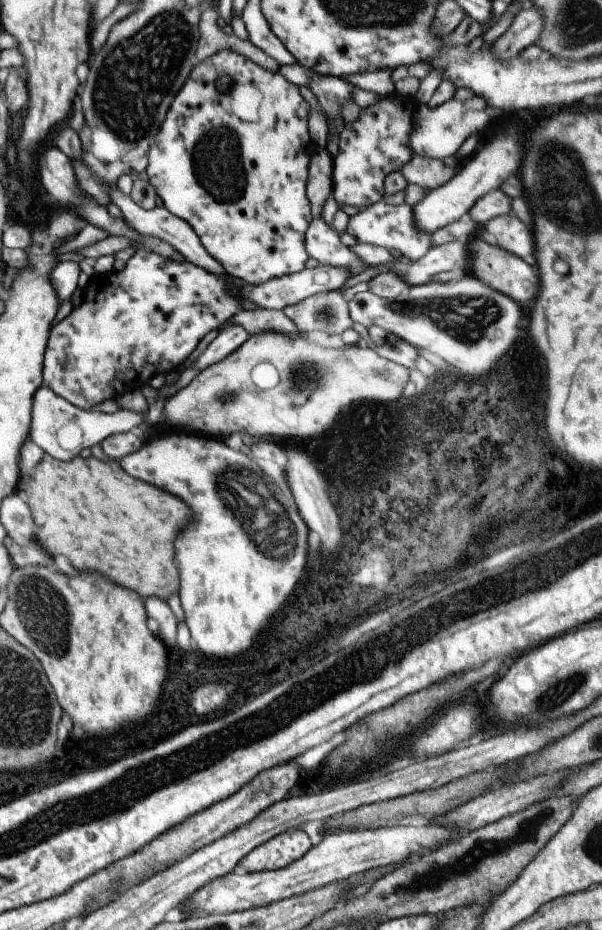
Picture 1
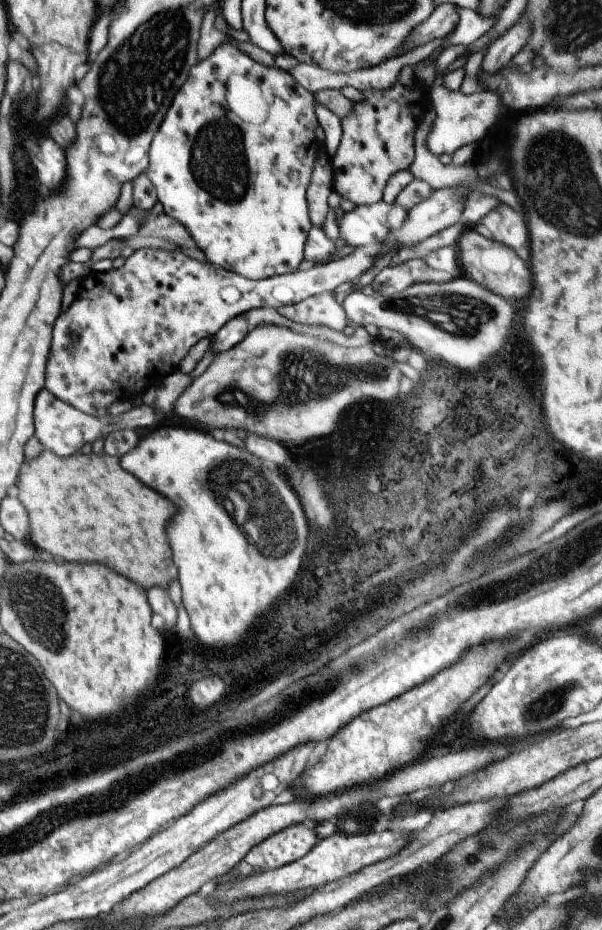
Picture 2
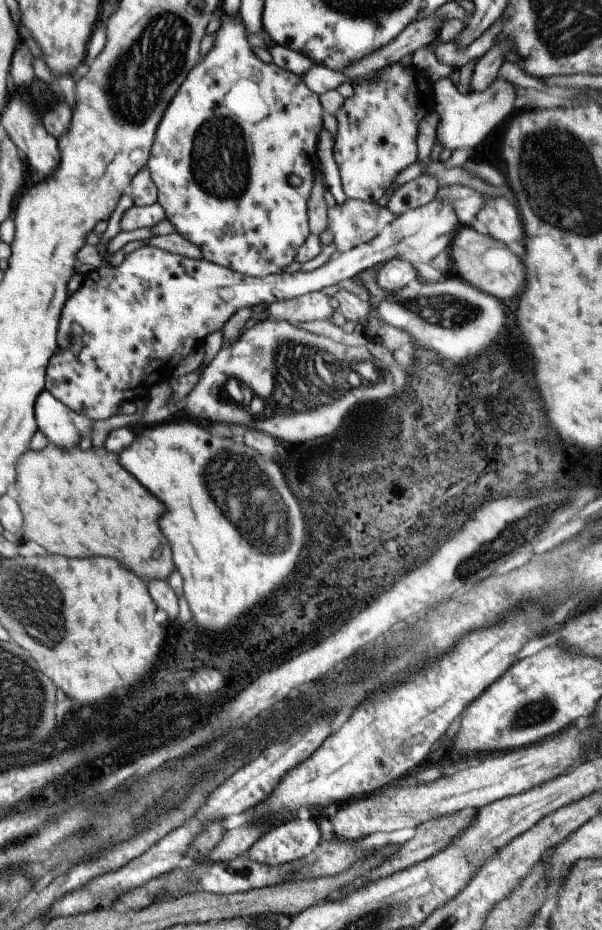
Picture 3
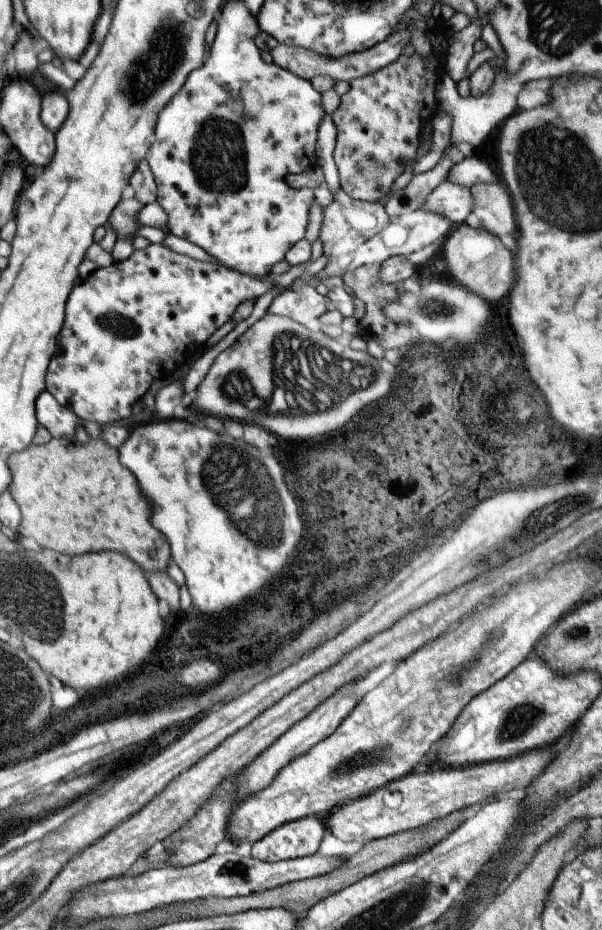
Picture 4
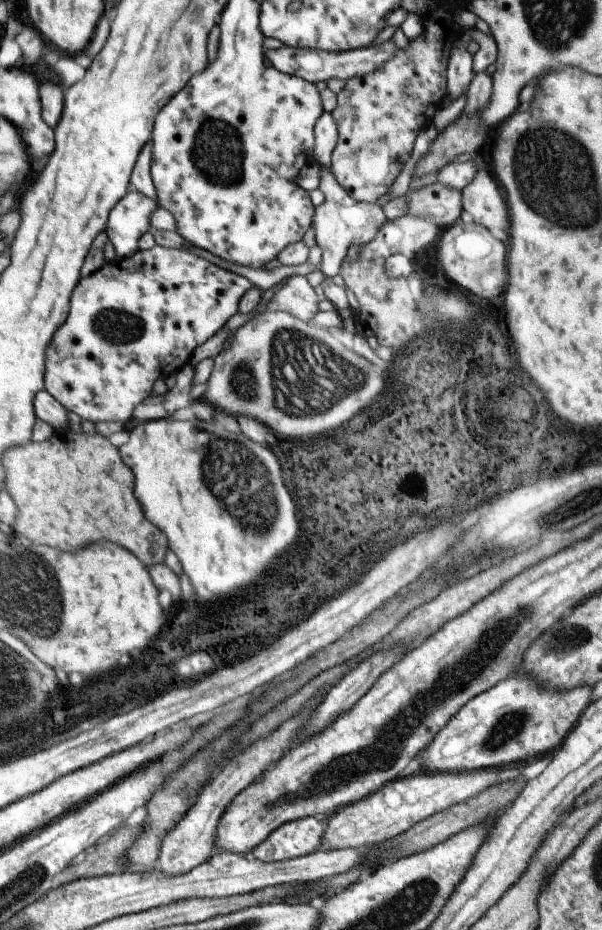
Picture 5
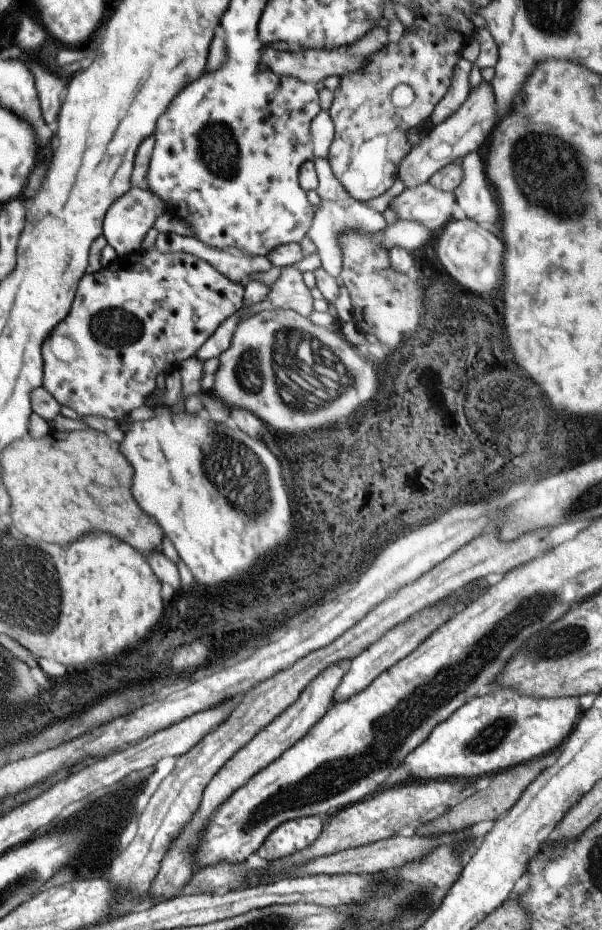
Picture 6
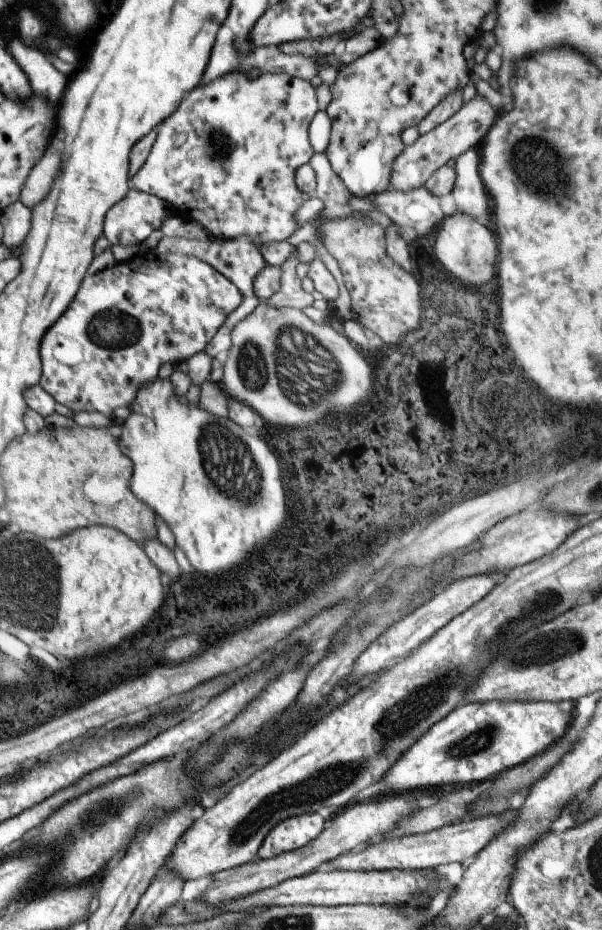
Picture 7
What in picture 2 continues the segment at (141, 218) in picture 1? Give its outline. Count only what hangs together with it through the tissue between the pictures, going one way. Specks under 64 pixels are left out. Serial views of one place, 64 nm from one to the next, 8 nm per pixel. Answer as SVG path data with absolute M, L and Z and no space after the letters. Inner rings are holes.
M156 214L156 216L144 216L142 224L140 224L139 234L144 237L164 238L164 240L173 240L178 246L181 253L196 258L200 262L208 262L206 256L202 254L202 250L198 248L194 238L190 236L190 232L174 218L170 218L168 214Z

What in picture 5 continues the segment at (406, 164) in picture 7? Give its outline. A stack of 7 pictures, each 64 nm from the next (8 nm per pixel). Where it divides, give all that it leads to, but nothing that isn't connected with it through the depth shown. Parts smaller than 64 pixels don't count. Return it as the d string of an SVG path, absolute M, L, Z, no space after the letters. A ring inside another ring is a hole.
M479 71L476 73L476 76L472 77L472 82L470 86L468 86L468 92L466 92L462 114L456 118L456 122L452 122L450 128L446 128L442 134L436 136L428 152L414 166L412 180L422 178L422 176L432 174L432 172L438 172L447 164L452 163L454 158L458 157L460 154L474 154L480 152L482 142L484 142L484 138L486 138L486 134L488 133L488 128L480 124L480 120L478 120L478 110L482 110L482 108L490 102L492 87L493 77L488 76L487 71Z

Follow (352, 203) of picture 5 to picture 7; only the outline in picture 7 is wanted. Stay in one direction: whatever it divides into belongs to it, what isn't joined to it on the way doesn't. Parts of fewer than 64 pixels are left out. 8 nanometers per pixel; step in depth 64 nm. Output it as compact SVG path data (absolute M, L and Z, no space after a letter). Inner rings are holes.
M314 153L308 164L310 165L310 168L314 169L314 174L316 174L316 188L314 195L324 202L324 210L317 217L312 218L310 222L306 222L302 228L296 230L296 232L292 234L287 241L294 246L297 246L304 241L314 244L314 246L316 246L316 250L318 250L317 256L320 256L319 259L326 264L326 268L332 272L332 276L334 276L338 282L342 282L340 266L338 266L336 258L330 254L330 250L324 246L324 242L322 242L322 238L320 238L320 232L318 232L318 224L320 224L322 220L338 220L338 218L356 218L366 222L366 224L373 224L372 218L370 218L370 216L366 216L366 212L362 212L362 210L350 208L350 191L344 186L344 183L334 172L334 169L332 168L328 158L326 158L325 153Z

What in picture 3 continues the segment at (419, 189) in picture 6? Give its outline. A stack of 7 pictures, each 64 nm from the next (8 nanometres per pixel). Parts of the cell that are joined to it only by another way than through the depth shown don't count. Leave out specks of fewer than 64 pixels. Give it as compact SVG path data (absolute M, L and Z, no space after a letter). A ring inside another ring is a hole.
M462 184L439 186L435 199L438 202L448 202L452 206L460 226L471 225L472 220L476 218L476 214L486 204L486 198L482 196L482 193L476 192L468 186L462 186Z

